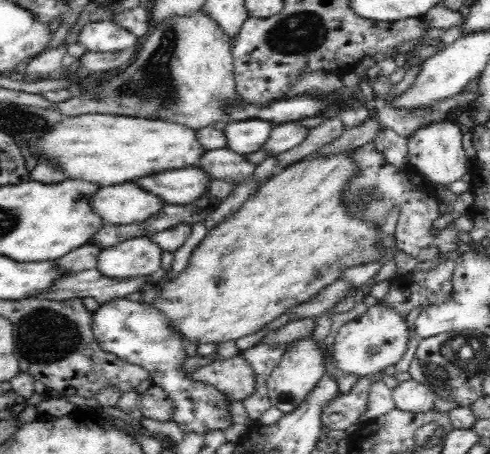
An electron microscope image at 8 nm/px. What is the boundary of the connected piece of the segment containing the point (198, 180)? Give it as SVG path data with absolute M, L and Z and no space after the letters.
M194 166L150 174L134 182L146 191L158 194L166 204L188 205L190 202L196 202L206 190L210 190L210 180L212 176Z

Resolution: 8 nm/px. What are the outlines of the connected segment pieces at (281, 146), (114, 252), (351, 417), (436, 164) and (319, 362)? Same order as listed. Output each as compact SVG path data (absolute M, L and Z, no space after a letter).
M298 121L272 125L267 142L261 149L275 156L282 154L298 146L306 138L308 129L310 128L298 124Z
M140 237L117 243L116 246L109 247L100 252L97 258L96 268L108 278L138 278L147 277L152 273L160 271L160 261L163 254L160 246L152 242L151 239Z
M381 374L358 379L347 393L339 392L320 413L320 420L326 430L344 430L360 415L364 414L368 402L370 384L381 380Z
M452 122L442 124L429 123L420 126L412 136L407 138L408 164L415 171L425 176L425 179L435 186L449 187L453 182L461 180L469 172L466 167L466 154L462 149L462 135L464 131Z
M312 335L295 340L287 344L287 349L282 355L281 361L266 380L270 402L274 407L279 408L283 414L290 414L304 402L304 398L314 390L314 386L322 374L324 374L323 349L318 347Z

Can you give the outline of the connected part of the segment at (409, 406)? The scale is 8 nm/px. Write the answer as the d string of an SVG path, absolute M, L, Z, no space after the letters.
M414 379L398 383L392 390L395 408L404 412L426 413L434 408L435 396L424 384Z

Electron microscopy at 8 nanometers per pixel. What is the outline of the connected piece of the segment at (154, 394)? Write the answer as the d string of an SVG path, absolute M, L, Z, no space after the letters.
M154 384L137 398L136 408L146 418L158 422L173 420L173 401L168 392Z

